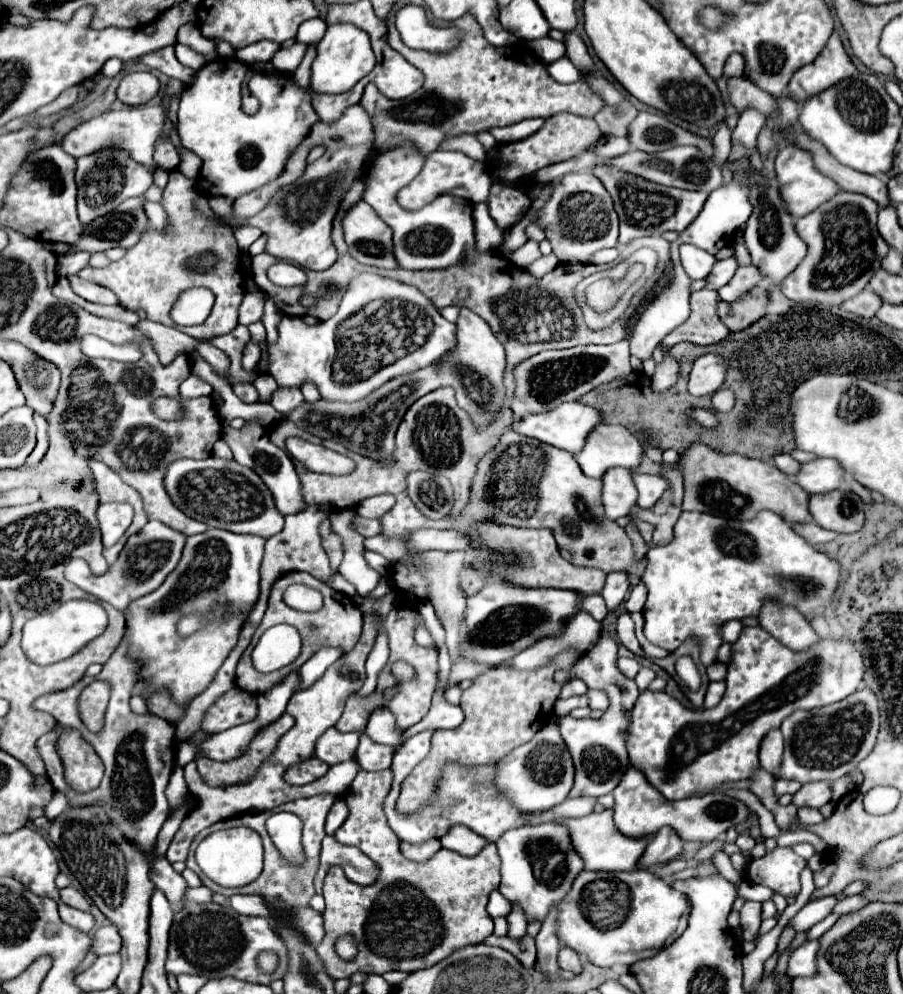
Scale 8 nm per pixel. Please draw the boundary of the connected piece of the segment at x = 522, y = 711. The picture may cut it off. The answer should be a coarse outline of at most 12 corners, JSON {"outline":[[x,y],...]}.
{"outline":[[509,664],[475,678],[461,698],[463,724],[433,734],[402,784],[397,812],[429,802],[447,762],[499,762],[531,740],[557,668]]}

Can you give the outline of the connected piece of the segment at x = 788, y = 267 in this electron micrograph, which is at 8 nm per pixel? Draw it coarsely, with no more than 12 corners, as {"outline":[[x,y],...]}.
{"outline":[[751,164],[753,214],[745,244],[753,264],[779,284],[807,244],[777,182]]}

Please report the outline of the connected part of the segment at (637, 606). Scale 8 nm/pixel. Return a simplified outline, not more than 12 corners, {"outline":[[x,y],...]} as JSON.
{"outline":[[643,582],[633,587],[625,602],[629,613],[642,612],[647,599]]}

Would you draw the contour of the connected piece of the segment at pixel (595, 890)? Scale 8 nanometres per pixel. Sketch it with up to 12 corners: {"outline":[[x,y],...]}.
{"outline":[[649,870],[581,872],[559,940],[601,968],[655,956],[689,900]]}

